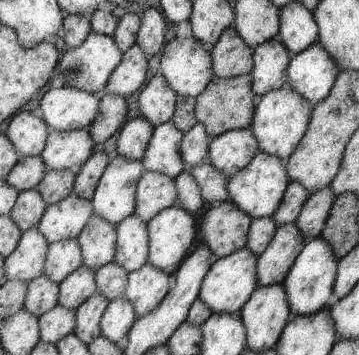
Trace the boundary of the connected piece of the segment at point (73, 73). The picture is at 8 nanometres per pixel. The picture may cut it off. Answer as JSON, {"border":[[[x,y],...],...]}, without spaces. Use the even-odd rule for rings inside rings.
{"border":[[[93,30],[80,46],[67,49],[59,62],[57,75],[63,76],[65,86],[75,86],[102,97],[105,94],[107,82],[118,65],[122,63],[124,55],[114,36],[100,34]]]}

